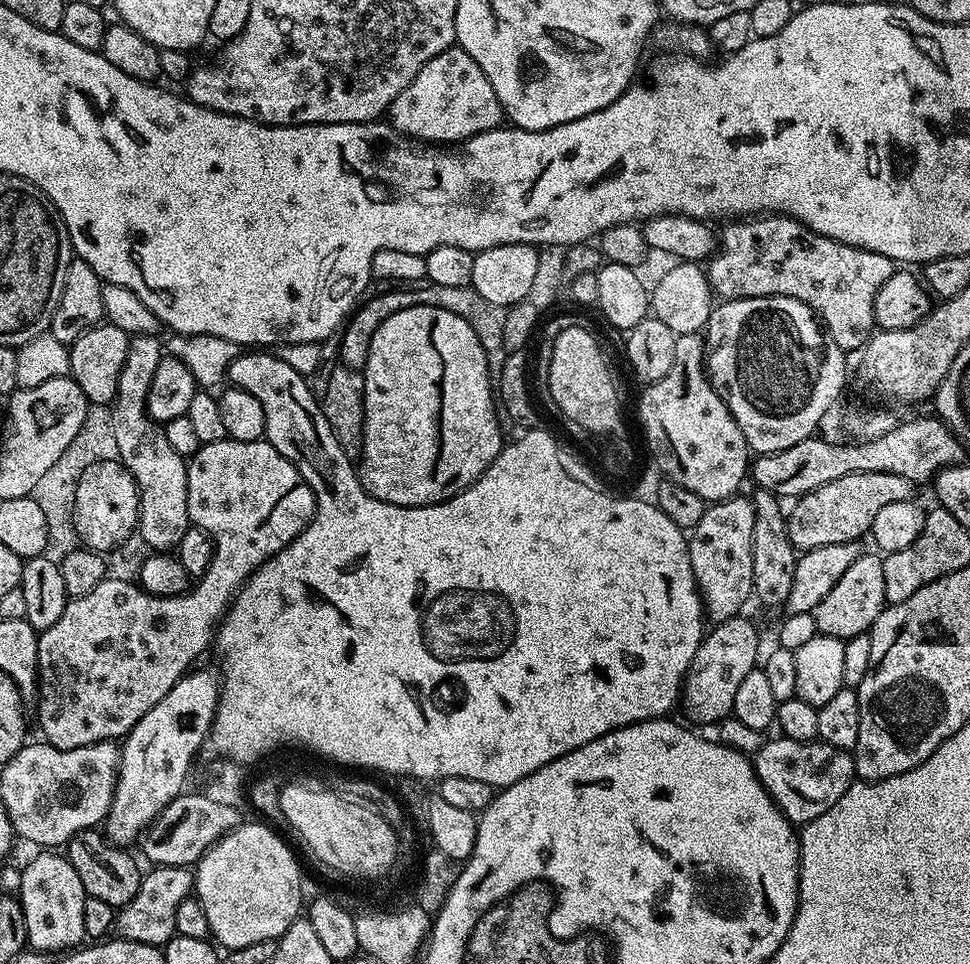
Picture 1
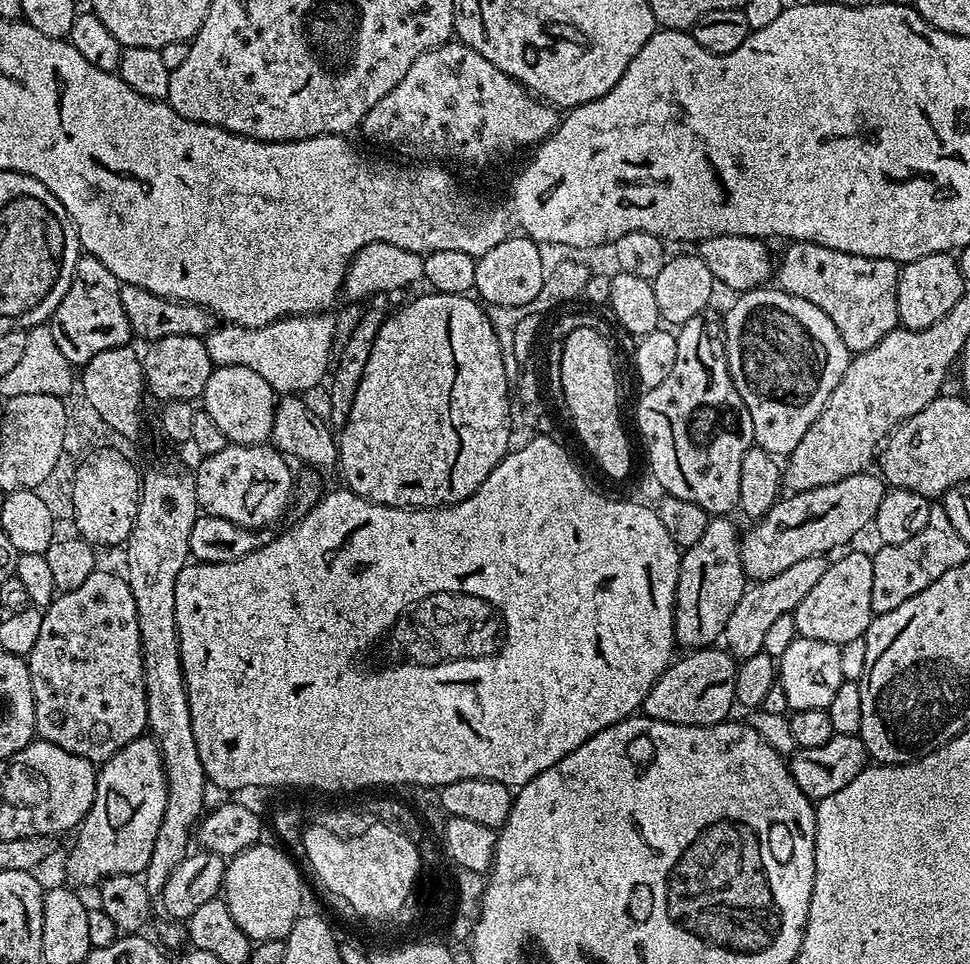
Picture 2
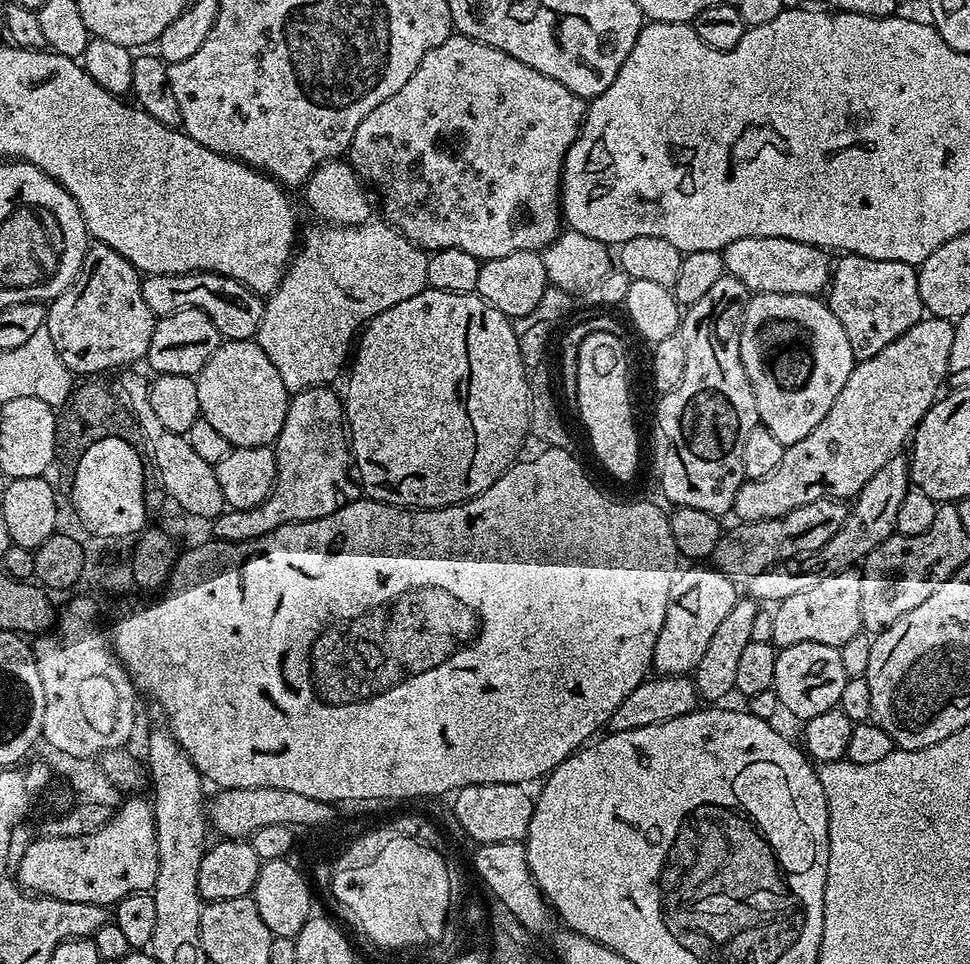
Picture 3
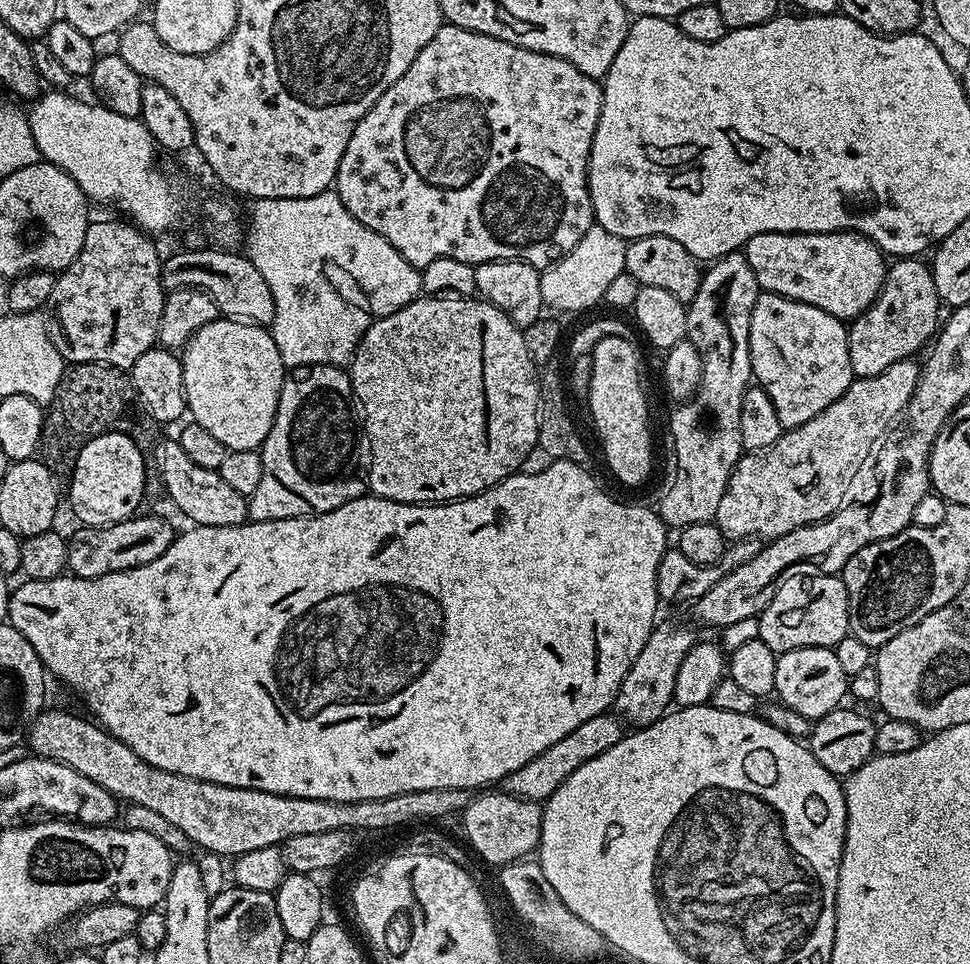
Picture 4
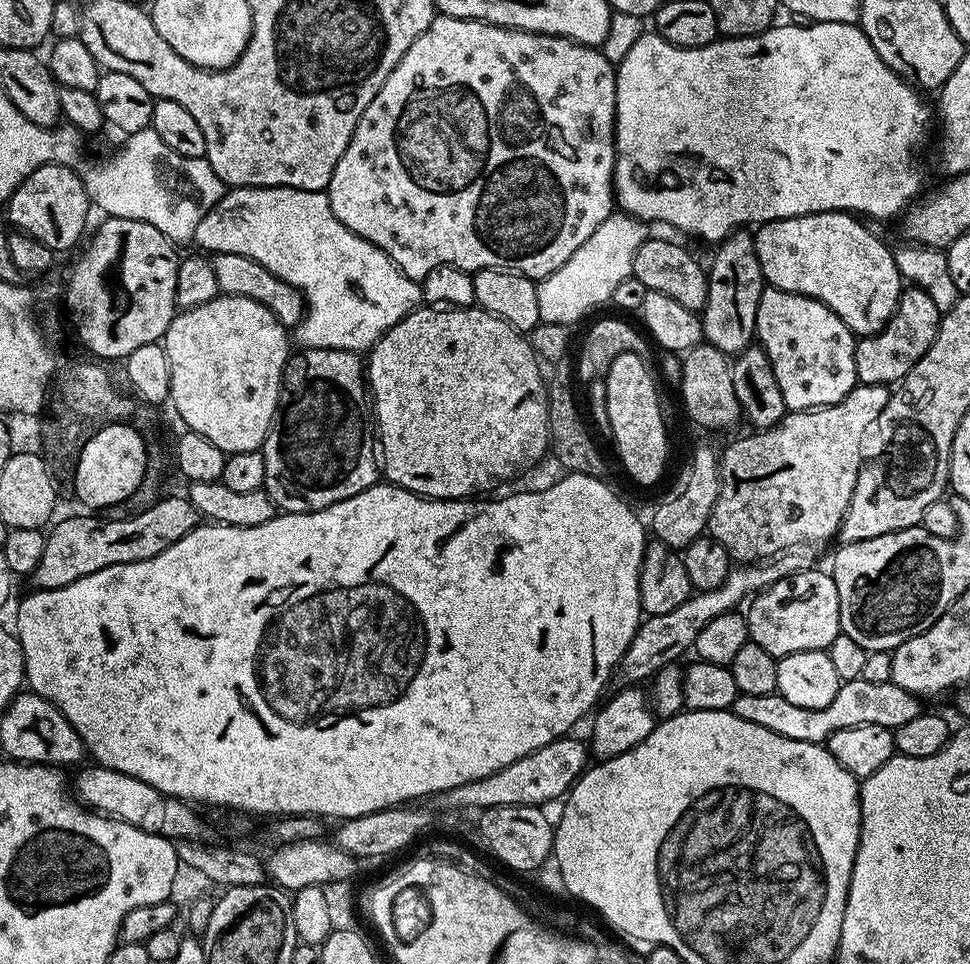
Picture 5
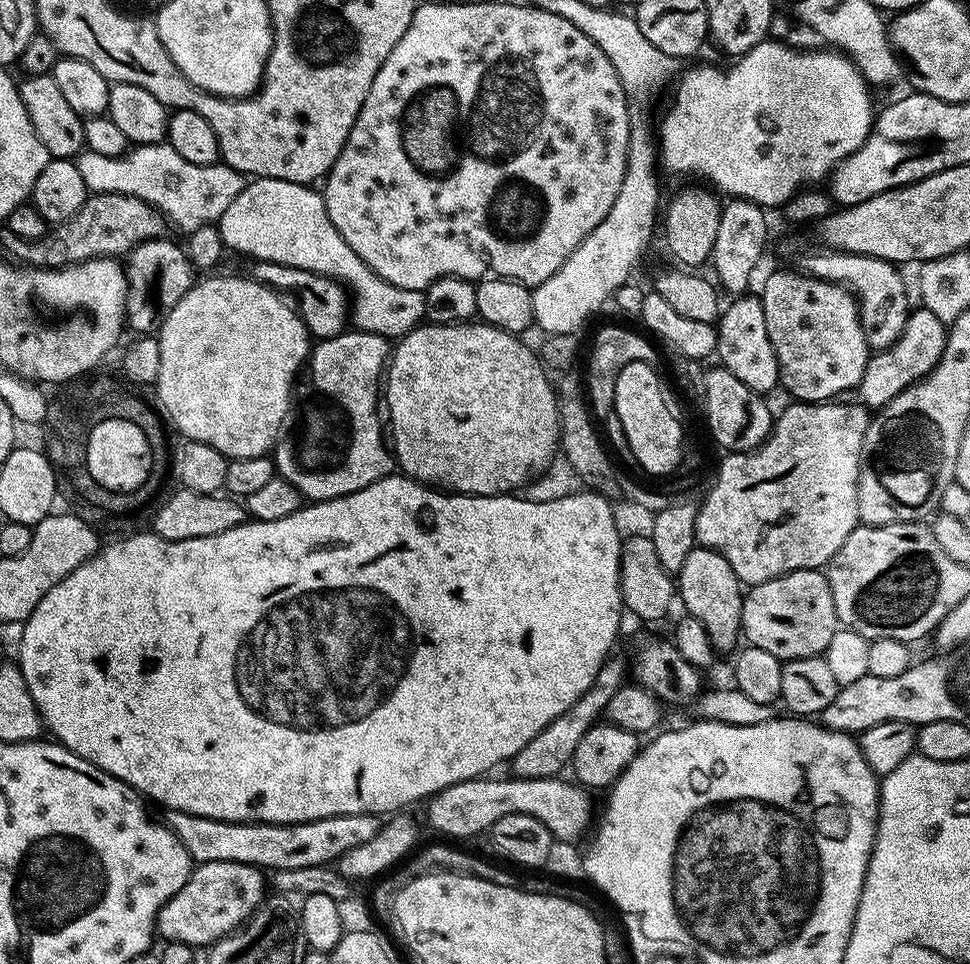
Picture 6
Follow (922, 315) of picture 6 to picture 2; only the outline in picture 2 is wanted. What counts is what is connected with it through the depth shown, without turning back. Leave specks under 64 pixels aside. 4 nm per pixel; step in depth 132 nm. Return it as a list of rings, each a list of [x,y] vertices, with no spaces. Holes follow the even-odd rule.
[[[792,242],[787,247],[775,269],[775,283],[781,292],[814,302],[814,306],[834,322],[834,330],[838,330],[838,338],[842,338],[849,353],[870,350],[878,346],[886,334],[897,331],[900,324],[898,278],[901,265],[896,261],[846,254],[842,250],[803,242]]]

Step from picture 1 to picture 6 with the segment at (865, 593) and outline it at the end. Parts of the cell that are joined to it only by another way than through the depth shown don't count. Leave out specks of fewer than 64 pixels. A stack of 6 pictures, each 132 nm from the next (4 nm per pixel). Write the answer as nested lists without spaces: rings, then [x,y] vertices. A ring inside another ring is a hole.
[[[807,568],[797,572],[787,572],[770,582],[751,585],[744,598],[740,626],[743,639],[751,647],[766,650],[777,656],[781,662],[821,655],[826,650],[826,646],[830,646],[830,638],[834,638],[838,627],[836,607],[827,575],[823,571]]]

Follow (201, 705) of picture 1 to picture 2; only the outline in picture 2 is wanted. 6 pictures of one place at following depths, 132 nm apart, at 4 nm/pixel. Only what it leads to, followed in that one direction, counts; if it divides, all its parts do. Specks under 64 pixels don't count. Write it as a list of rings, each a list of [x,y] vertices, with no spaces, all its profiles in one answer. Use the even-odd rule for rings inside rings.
[[[151,735],[132,740],[103,761],[98,768],[96,797],[75,833],[76,845],[68,852],[71,883],[96,886],[108,876],[143,873],[150,854],[154,854],[154,838],[158,838],[158,826],[162,826],[167,789],[160,748]]]

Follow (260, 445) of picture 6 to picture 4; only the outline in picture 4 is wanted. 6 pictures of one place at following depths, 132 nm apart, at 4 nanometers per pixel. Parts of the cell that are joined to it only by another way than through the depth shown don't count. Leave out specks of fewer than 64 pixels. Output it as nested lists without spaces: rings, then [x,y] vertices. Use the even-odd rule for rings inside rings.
[[[221,318],[210,322],[202,326],[202,330],[198,330],[198,334],[194,334],[182,349],[182,378],[188,403],[187,415],[195,424],[214,434],[214,438],[218,438],[218,442],[222,442],[222,446],[226,446],[230,452],[255,452],[263,444],[276,417],[285,375],[282,354],[278,354],[278,346],[271,331],[267,327],[250,324],[247,320]]]

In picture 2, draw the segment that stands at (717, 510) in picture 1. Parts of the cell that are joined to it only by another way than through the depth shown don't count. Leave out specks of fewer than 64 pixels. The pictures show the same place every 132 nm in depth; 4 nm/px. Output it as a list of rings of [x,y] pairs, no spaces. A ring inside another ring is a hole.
[[[712,518],[702,539],[683,549],[674,609],[676,642],[681,649],[707,648],[723,637],[726,622],[730,622],[730,614],[734,614],[734,606],[738,606],[746,587],[740,538],[741,533],[728,518]]]

